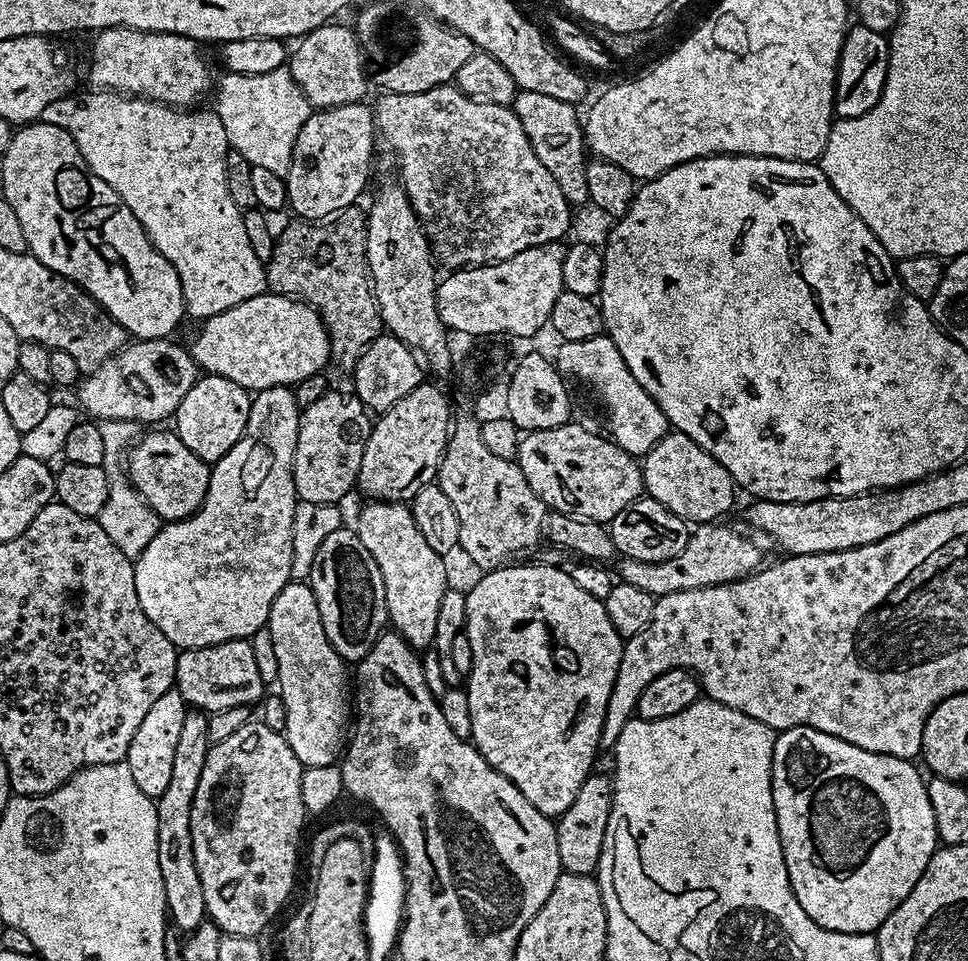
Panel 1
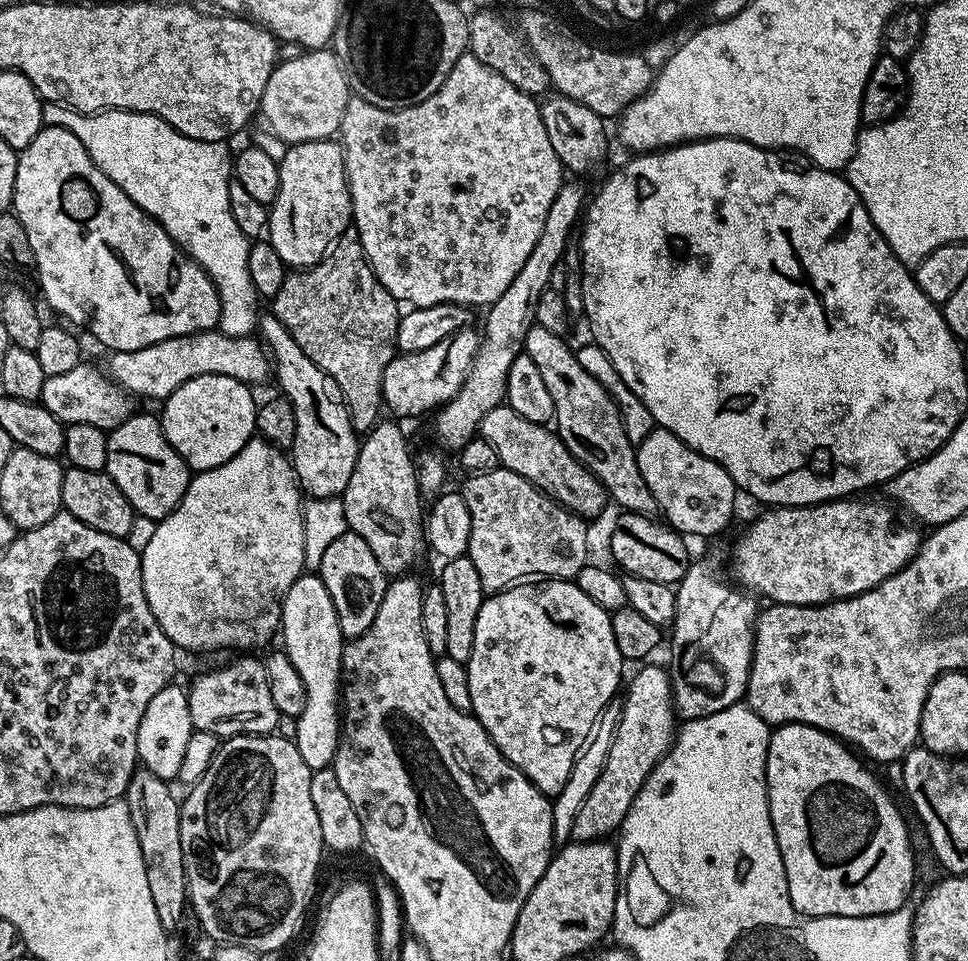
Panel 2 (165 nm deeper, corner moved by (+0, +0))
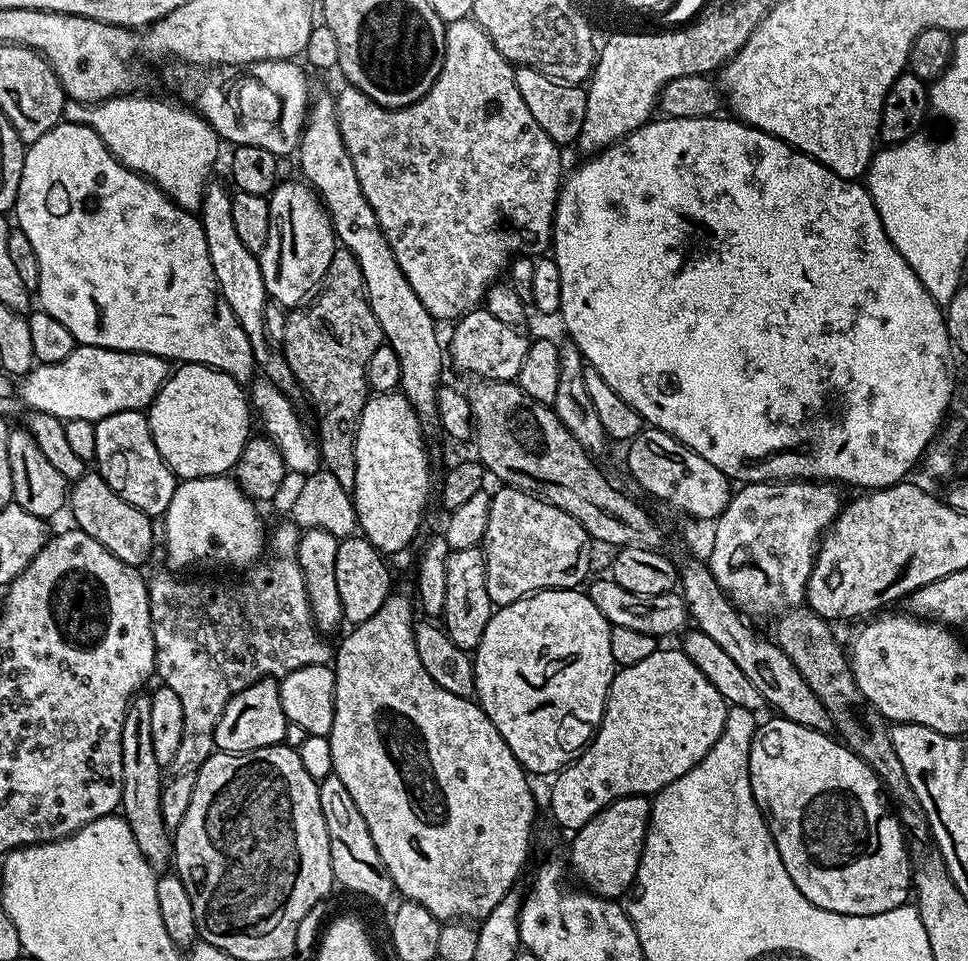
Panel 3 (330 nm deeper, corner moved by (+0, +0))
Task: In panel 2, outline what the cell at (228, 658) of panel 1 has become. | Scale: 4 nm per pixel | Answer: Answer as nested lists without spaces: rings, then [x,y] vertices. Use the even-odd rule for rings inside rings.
[[[244,654],[241,660],[232,660],[221,668],[212,668],[204,672],[192,688],[187,689],[188,705],[190,706],[190,718],[192,727],[198,732],[209,732],[221,738],[233,736],[266,736],[276,732],[276,723],[279,720],[280,711],[274,706],[274,698],[270,694],[270,682],[268,670],[263,659],[255,660],[255,655]]]

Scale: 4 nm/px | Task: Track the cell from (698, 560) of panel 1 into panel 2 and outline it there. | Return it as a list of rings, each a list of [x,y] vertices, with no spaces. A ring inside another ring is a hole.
[[[864,498],[826,500],[823,504],[808,504],[804,508],[772,506],[764,510],[764,513],[737,538],[736,545],[732,548],[732,568],[730,564],[731,579],[741,589],[747,590],[749,593],[755,594],[760,598],[765,596],[765,601],[774,604],[797,604],[798,606],[806,606],[807,604],[829,604],[831,600],[845,600],[851,596],[869,592],[872,588],[877,588],[882,582],[886,582],[886,578],[890,578],[895,572],[900,572],[916,557],[916,552],[922,543],[922,532],[919,532],[921,529],[915,523],[909,522],[907,519],[904,519],[905,521],[899,520],[886,505],[875,504],[872,500],[860,499]]]

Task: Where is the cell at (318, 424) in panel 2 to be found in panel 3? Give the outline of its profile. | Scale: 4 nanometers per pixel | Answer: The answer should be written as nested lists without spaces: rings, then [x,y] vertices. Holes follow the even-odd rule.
[[[209,183],[204,189],[204,196],[200,200],[198,219],[202,230],[206,234],[206,246],[210,254],[210,266],[214,266],[214,278],[218,295],[224,299],[226,306],[238,318],[238,326],[250,338],[252,353],[256,359],[256,368],[261,372],[263,379],[287,394],[297,391],[298,385],[290,366],[284,361],[283,355],[273,345],[268,343],[266,326],[264,325],[264,307],[268,301],[266,282],[262,278],[260,257],[257,253],[246,250],[242,246],[238,234],[234,231],[234,218],[230,214],[232,196],[220,184]]]

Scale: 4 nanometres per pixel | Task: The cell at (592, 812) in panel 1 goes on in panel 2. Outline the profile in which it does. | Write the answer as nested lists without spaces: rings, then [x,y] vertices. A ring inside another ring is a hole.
[[[645,663],[641,667],[645,668],[634,673],[629,684],[627,681],[620,720],[616,723],[616,733],[606,754],[604,769],[602,774],[598,774],[598,782],[594,782],[594,790],[586,794],[586,802],[582,802],[578,818],[574,818],[573,841],[611,837],[611,832],[613,835],[626,818],[638,790],[642,790],[646,778],[676,739],[678,717],[672,707],[672,681],[663,667],[652,663]]]

